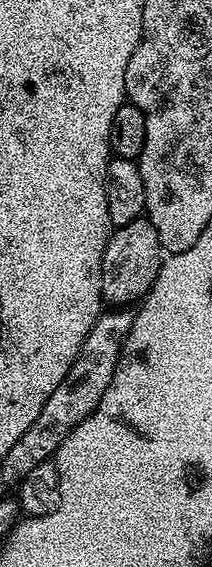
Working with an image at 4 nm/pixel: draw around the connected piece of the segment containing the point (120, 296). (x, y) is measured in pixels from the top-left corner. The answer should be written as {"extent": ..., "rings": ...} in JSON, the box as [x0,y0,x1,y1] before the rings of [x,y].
{"extent":[102,215,163,307],"rings":[[[142,215],[131,223],[116,226],[110,232],[109,242],[103,251],[102,298],[113,307],[129,307],[140,302],[155,283],[162,260],[163,250],[159,243],[159,235],[148,217]]]}

